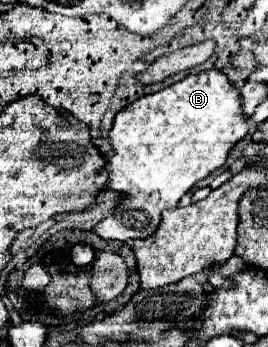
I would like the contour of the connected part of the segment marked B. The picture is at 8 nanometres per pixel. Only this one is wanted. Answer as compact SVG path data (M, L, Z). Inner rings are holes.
M220 70L188 74L184 80L138 98L114 116L108 134L114 154L106 158L106 190L122 194L118 212L100 220L92 232L104 240L136 240L150 236L162 210L178 206L178 200L200 180L218 170L228 152L248 132L248 120L242 116L238 90ZM142 210L144 214L128 214Z

